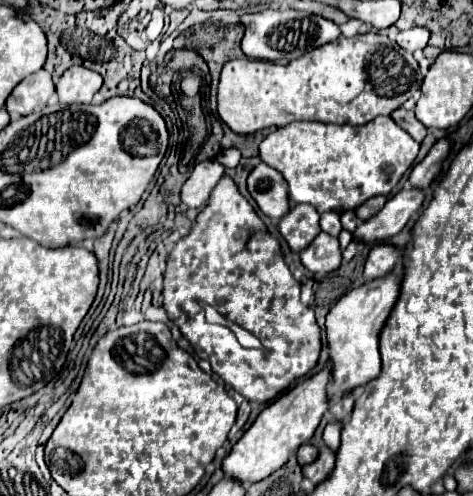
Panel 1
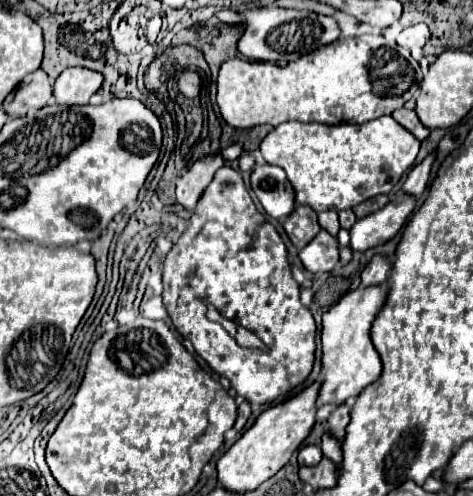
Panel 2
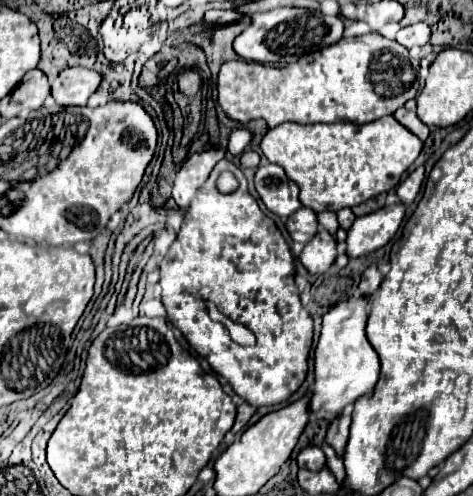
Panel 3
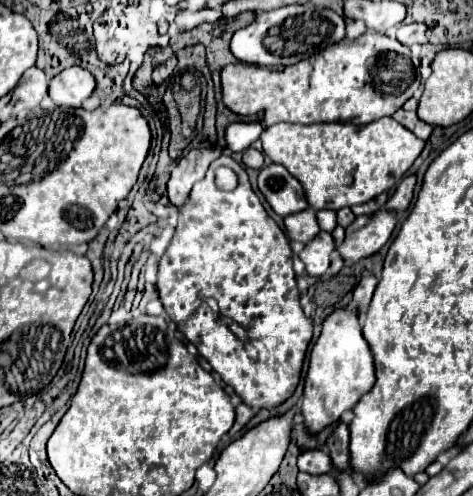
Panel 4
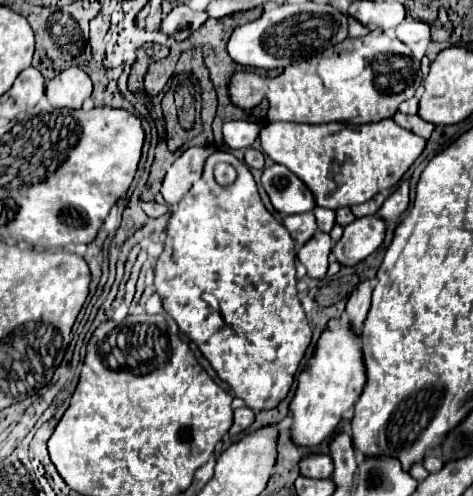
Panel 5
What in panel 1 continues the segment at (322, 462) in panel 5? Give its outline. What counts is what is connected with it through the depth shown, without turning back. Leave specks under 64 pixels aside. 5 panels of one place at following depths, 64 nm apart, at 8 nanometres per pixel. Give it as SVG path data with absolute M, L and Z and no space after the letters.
M302 444L302 446L298 448L298 464L300 464L300 466L310 464L312 460L316 460L316 456L318 456L318 448L312 446L312 444Z

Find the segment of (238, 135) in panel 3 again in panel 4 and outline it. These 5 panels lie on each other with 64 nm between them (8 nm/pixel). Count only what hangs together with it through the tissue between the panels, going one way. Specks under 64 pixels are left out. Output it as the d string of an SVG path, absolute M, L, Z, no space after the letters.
M234 122L226 128L226 144L232 152L242 152L242 150L250 148L252 142L256 140L254 132L248 126L260 126L260 134L264 130L264 126L260 122Z

